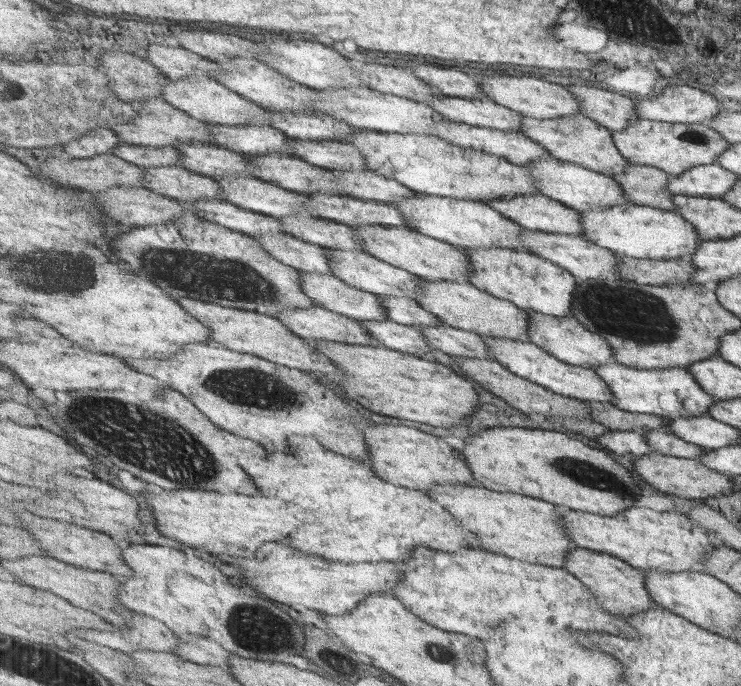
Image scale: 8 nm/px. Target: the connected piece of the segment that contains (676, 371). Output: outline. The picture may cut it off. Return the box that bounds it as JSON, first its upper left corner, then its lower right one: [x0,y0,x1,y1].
[591,361,718,418]

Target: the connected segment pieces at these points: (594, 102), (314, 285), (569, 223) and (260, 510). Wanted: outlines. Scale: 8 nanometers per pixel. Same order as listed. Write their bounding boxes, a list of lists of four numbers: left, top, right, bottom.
[[569,85,638,131],[301,272,387,321],[485,194,584,236],[149,489,289,546]]

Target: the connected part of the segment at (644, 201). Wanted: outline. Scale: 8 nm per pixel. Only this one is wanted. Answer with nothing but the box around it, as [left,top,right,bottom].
[612,163,676,212]

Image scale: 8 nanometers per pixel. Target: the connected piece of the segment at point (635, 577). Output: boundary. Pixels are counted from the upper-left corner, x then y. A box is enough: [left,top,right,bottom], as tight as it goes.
[563,547,655,617]

